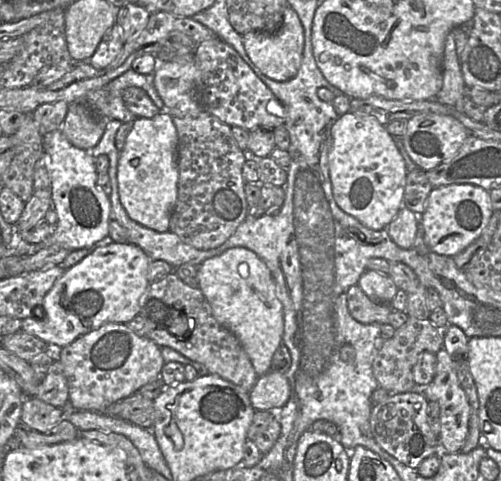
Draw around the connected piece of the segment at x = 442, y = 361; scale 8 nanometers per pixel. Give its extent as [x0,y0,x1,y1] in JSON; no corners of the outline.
[419,347,470,453]

